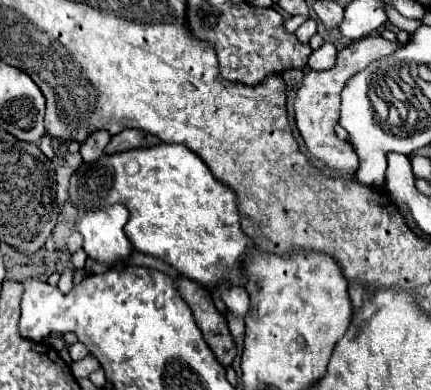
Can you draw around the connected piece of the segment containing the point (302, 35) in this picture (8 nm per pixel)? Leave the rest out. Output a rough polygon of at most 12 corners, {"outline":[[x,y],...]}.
{"outline":[[307,20],[295,32],[297,40],[307,44],[317,28],[315,20]]}

